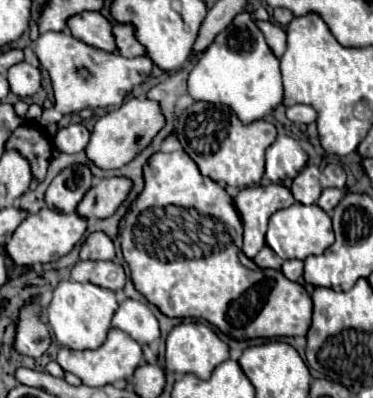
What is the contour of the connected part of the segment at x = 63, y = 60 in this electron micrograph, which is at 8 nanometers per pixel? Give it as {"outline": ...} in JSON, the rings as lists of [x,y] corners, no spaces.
{"outline":[[[67,30],[39,34],[39,38],[35,40],[35,54],[41,66],[49,72],[55,90],[53,108],[43,110],[43,116],[39,120],[43,126],[59,122],[61,116],[77,114],[83,108],[119,106],[125,96],[133,90],[133,86],[147,80],[153,68],[153,62],[147,56],[129,60],[117,52],[103,52],[75,40]]]}

